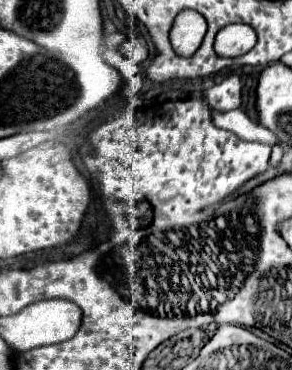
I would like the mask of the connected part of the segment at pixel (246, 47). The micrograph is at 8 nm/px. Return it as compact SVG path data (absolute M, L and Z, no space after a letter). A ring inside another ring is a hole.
M232 24L216 34L214 50L222 58L236 58L250 52L256 44L256 32L246 24Z

